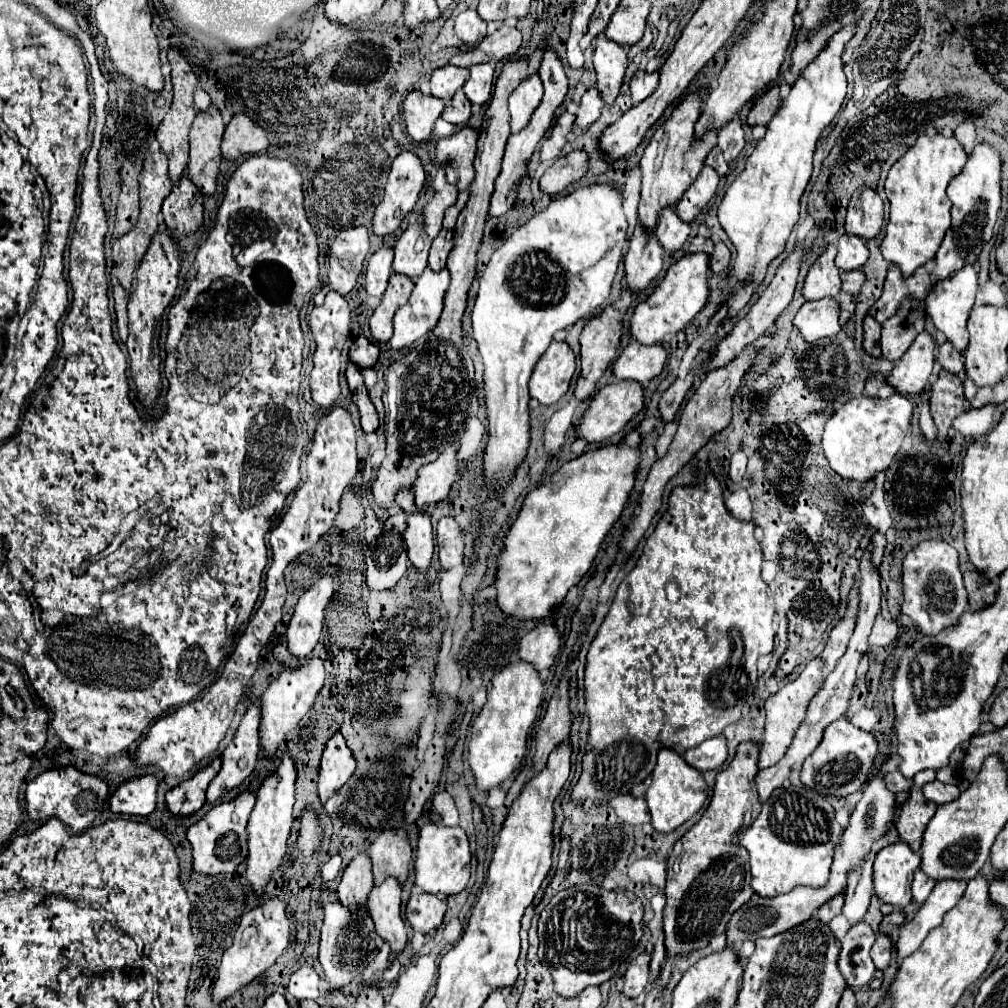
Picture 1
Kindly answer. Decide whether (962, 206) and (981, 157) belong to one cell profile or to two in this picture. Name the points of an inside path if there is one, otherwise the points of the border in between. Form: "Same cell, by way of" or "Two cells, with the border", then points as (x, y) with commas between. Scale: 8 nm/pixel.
Same cell, by way of (976, 183)

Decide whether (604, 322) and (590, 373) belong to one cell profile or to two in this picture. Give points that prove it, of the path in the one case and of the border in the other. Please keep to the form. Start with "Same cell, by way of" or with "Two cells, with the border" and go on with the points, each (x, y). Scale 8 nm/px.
Same cell, by way of (592, 374)

